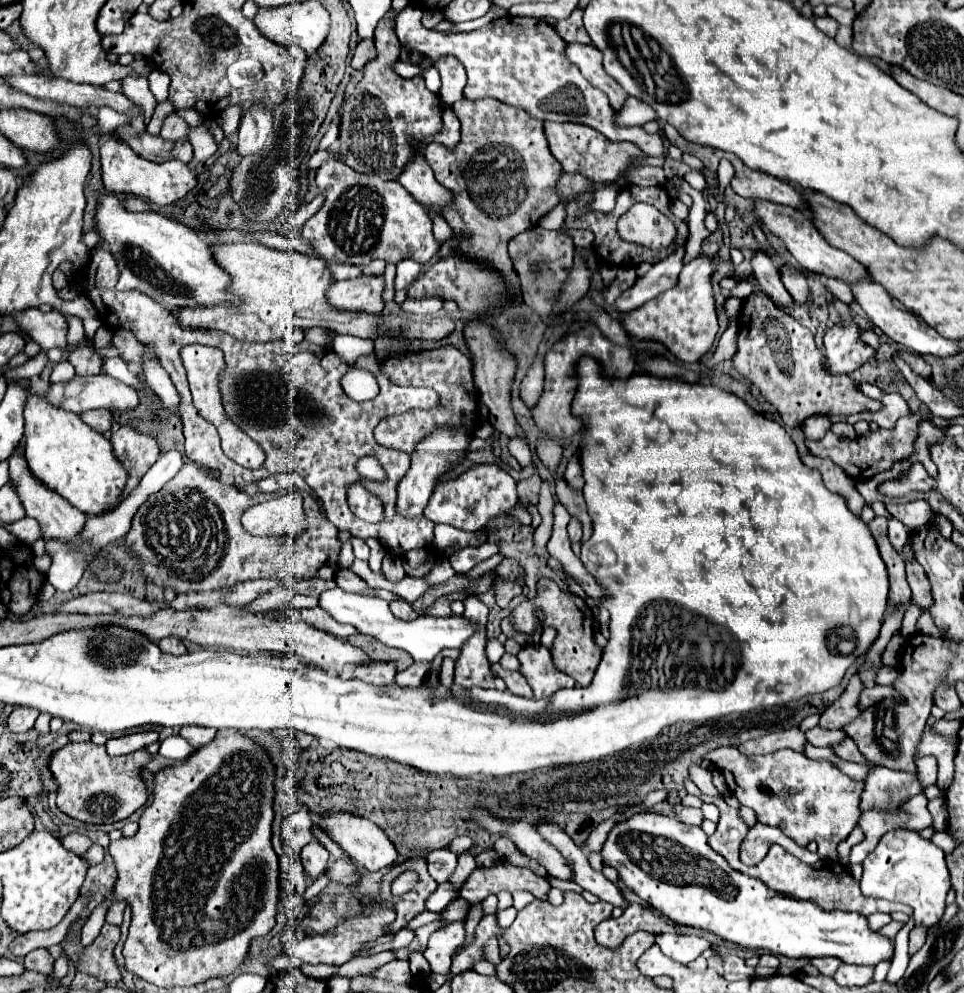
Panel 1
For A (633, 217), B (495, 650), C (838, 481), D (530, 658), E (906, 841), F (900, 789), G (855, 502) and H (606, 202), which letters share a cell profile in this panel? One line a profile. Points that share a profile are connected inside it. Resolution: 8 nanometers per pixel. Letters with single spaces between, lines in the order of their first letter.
A
B
C G
D
E
F
H

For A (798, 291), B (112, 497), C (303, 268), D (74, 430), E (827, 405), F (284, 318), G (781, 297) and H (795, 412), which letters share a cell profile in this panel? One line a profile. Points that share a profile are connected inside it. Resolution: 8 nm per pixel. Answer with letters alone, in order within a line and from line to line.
A
B D
C F
E H
G

